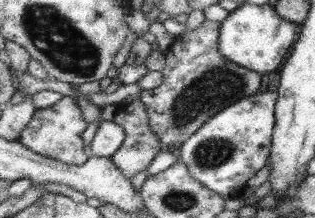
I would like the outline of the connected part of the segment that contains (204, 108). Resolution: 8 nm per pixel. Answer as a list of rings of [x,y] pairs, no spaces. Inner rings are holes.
[[[205,20],[196,29],[175,37],[170,48],[164,51],[166,59],[166,66],[162,71],[165,78],[164,83],[156,87],[156,89],[142,91],[138,97],[138,100],[142,101],[146,107],[148,124],[152,128],[152,132],[158,136],[161,145],[177,145],[184,142],[185,139],[188,139],[190,135],[200,129],[216,113],[260,92],[262,74],[228,62],[220,54],[218,46],[219,28],[220,22]]]

